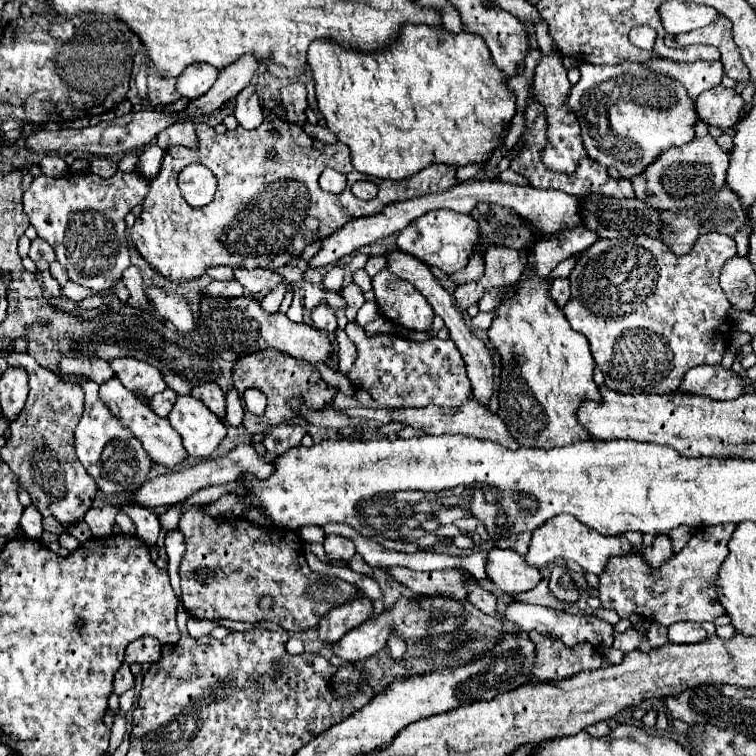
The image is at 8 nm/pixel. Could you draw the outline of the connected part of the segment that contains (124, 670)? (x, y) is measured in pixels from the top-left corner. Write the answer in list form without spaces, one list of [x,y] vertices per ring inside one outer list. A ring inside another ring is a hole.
[[[124,663],[124,665],[118,669],[118,673],[116,673],[114,693],[116,693],[116,695],[122,695],[124,691],[128,691],[128,689],[132,689],[132,687],[134,687],[134,675],[130,673],[128,663]]]

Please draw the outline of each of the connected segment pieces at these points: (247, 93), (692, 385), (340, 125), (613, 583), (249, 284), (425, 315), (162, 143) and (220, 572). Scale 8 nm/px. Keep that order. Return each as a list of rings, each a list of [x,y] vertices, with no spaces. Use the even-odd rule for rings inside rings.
[[[248,85],[246,89],[242,89],[242,93],[236,97],[234,117],[238,119],[238,123],[244,129],[256,129],[256,127],[262,125],[264,115],[262,115],[262,107],[260,107],[258,95],[254,91],[254,85]]]
[[[720,365],[710,367],[692,367],[686,375],[684,381],[680,383],[678,393],[690,393],[690,395],[704,395],[716,401],[724,399],[734,399],[742,395],[742,389],[746,385],[746,379],[736,377],[734,371],[724,369]]]
[[[408,23],[394,45],[372,55],[346,51],[332,41],[314,41],[308,49],[308,65],[316,81],[316,103],[328,129],[350,147],[354,169],[378,179],[408,179],[432,163],[456,167],[486,163],[502,145],[502,133],[518,109],[516,93],[506,85],[508,77],[496,69],[480,35],[454,35],[446,29]]]
[[[734,525],[698,529],[686,547],[660,569],[648,567],[636,549],[628,557],[612,557],[600,575],[598,599],[602,607],[616,611],[622,619],[636,613],[664,627],[670,627],[678,621],[714,621],[716,617],[724,615],[724,607],[720,605],[716,593],[716,577],[720,565],[728,557],[728,541],[734,529]]]
[[[234,269],[234,275],[236,275],[236,281],[240,285],[244,285],[250,293],[260,293],[264,289],[272,291],[278,283],[286,283],[286,279],[274,271],[268,271],[268,269]]]
[[[383,269],[372,279],[372,289],[382,317],[410,331],[432,331],[434,311],[428,301],[416,293],[412,283]]]
[[[178,121],[178,123],[170,125],[168,129],[164,129],[162,133],[158,133],[156,141],[158,141],[158,147],[162,147],[162,149],[172,147],[172,145],[182,145],[182,147],[194,149],[198,145],[194,123],[184,123],[184,121]]]
[[[192,505],[180,517],[180,531],[186,539],[186,555],[180,563],[180,577],[182,577],[182,601],[190,617],[194,619],[232,619],[232,621],[274,621],[282,625],[282,629],[290,633],[308,631],[318,627],[318,621],[334,607],[344,605],[352,599],[362,597],[360,589],[352,587],[350,583],[342,581],[340,577],[330,577],[322,573],[310,571],[304,551],[302,539],[296,531],[280,529],[280,525],[254,525],[244,517],[238,519],[222,519],[204,513],[206,505]],[[272,597],[272,609],[260,609],[260,599]]]

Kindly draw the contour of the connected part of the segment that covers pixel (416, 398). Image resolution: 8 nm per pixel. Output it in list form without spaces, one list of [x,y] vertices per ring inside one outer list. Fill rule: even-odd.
[[[348,323],[346,333],[358,349],[358,357],[348,377],[352,383],[368,389],[372,399],[384,407],[458,407],[470,399],[472,389],[464,373],[464,361],[454,341],[430,337],[428,341],[414,343],[392,335],[366,337],[358,323]]]

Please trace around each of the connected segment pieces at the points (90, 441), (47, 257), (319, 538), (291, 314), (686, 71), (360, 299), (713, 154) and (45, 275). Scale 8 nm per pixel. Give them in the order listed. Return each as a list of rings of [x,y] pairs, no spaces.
[[[86,379],[80,383],[84,391],[84,415],[76,427],[76,455],[84,465],[88,475],[96,481],[98,489],[106,495],[132,495],[146,481],[152,459],[144,453],[142,443],[128,431],[122,429],[120,421],[112,415],[112,411],[100,401],[99,385]]]
[[[34,239],[32,241],[32,247],[30,247],[30,253],[28,253],[28,257],[32,259],[32,261],[40,261],[40,259],[44,259],[44,261],[54,261],[54,249],[44,241],[44,239]]]
[[[304,525],[302,529],[300,529],[300,535],[302,535],[302,539],[306,541],[306,543],[320,543],[323,544],[325,539],[324,529],[320,527],[320,525]]]
[[[295,291],[292,304],[286,315],[291,321],[301,323],[303,322],[303,309],[304,306],[302,304],[302,299],[299,291]]]
[[[650,59],[646,63],[656,73],[670,75],[688,89],[690,97],[696,99],[702,91],[712,89],[722,83],[724,65],[720,61],[696,61],[696,63],[674,63],[668,59]]]
[[[348,283],[344,289],[342,289],[342,297],[346,299],[348,303],[348,309],[346,309],[346,317],[348,321],[356,321],[356,313],[358,309],[364,305],[364,295],[362,295],[362,289],[354,283]]]
[[[706,135],[702,139],[694,139],[688,145],[672,147],[664,151],[642,175],[632,179],[636,197],[654,209],[678,209],[680,201],[694,199],[706,201],[714,193],[724,187],[728,169],[728,155],[718,147],[718,143]]]
[[[40,271],[42,281],[45,289],[51,294],[56,295],[61,293],[61,286],[58,284],[56,279],[52,277],[50,271]]]

